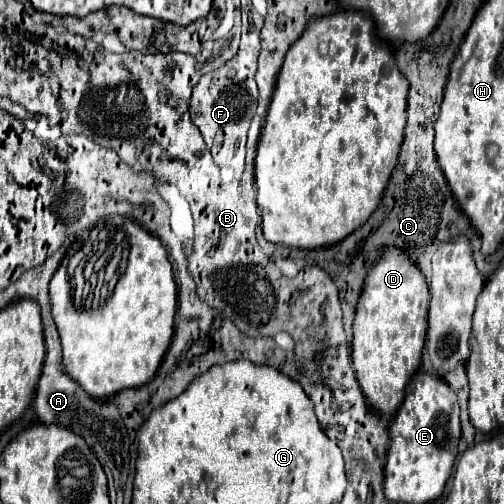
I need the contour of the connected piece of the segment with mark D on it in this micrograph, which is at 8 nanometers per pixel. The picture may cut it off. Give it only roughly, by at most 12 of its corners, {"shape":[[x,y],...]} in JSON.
{"shape":[[383,247],[353,321],[369,405],[395,415],[421,367],[429,287]]}

